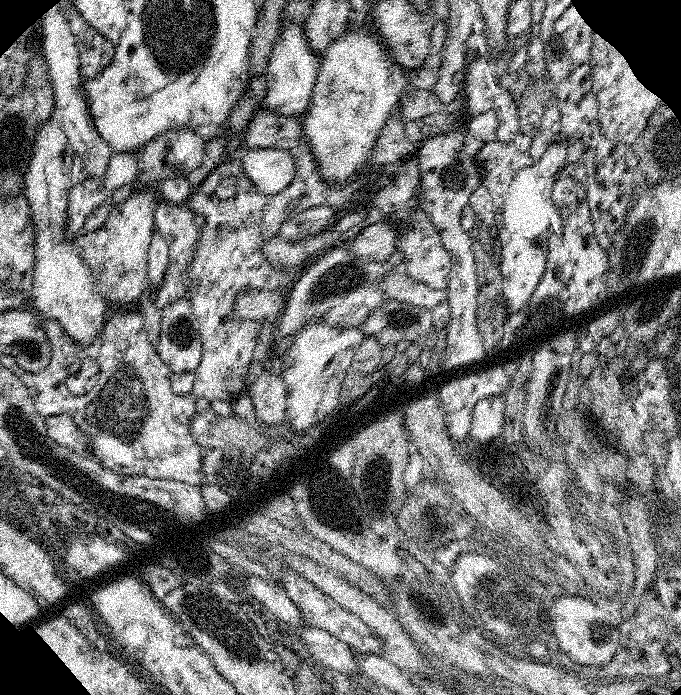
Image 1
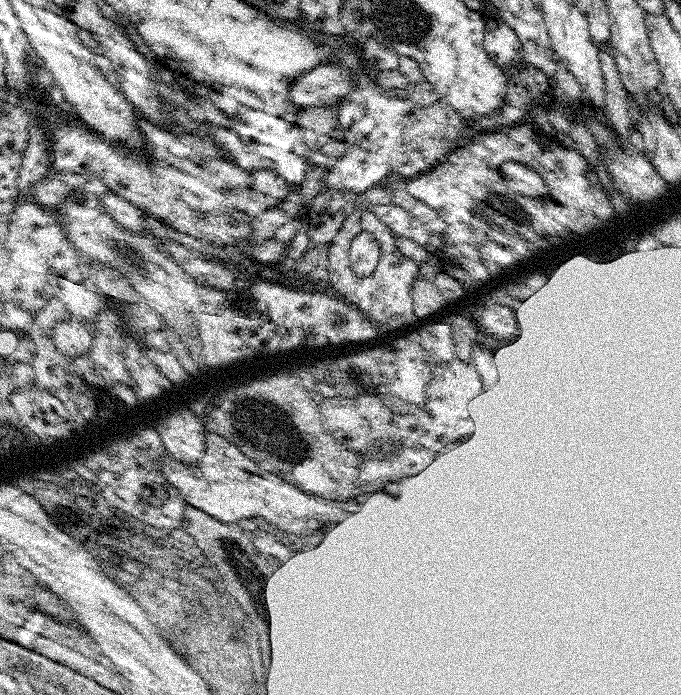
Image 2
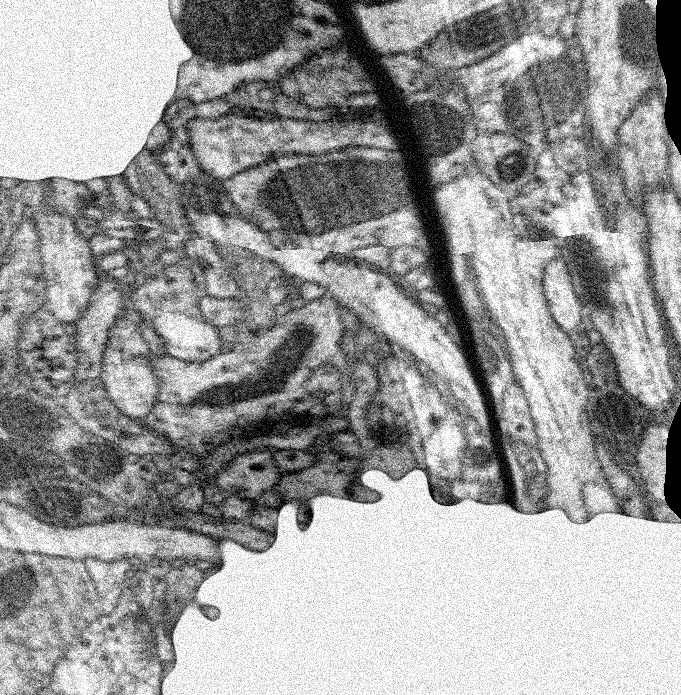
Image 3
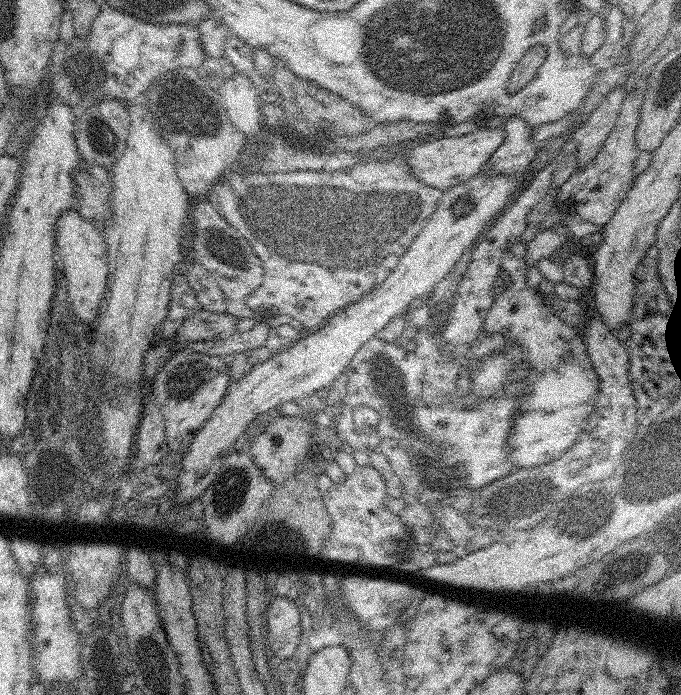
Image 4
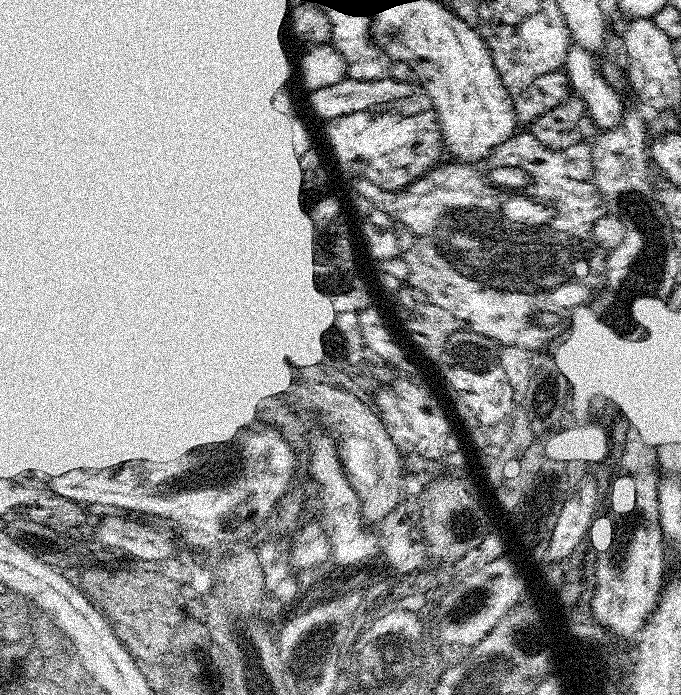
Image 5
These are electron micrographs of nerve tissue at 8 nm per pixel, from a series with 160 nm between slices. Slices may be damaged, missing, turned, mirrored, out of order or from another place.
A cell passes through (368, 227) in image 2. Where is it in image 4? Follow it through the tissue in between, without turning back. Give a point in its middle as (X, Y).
(320, 238)

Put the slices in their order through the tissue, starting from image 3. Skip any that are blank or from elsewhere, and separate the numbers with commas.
3, 4, 1, 5, 2

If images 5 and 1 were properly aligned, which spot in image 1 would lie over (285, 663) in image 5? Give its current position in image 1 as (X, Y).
(553, 523)

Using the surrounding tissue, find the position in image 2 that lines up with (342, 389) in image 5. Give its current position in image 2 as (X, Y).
(299, 409)

